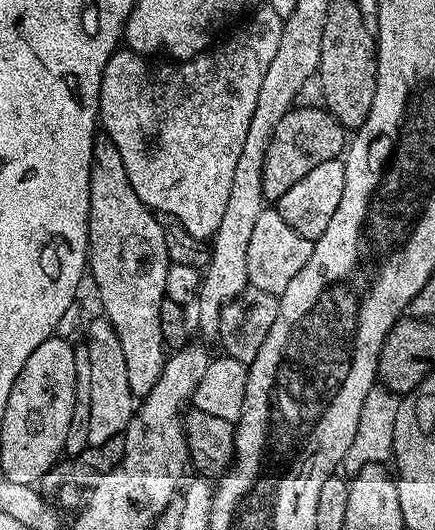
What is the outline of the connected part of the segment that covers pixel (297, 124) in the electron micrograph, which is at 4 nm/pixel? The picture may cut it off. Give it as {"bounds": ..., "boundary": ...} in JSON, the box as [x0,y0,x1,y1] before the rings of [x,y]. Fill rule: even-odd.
{"bounds":[264,107,346,202],"boundary":[[[293,107],[291,112],[282,114],[278,126],[274,126],[274,134],[270,144],[266,146],[264,159],[264,198],[268,202],[278,202],[290,186],[294,186],[301,178],[306,178],[310,170],[322,166],[322,162],[337,159],[346,148],[346,129],[330,114],[327,108]]]}

